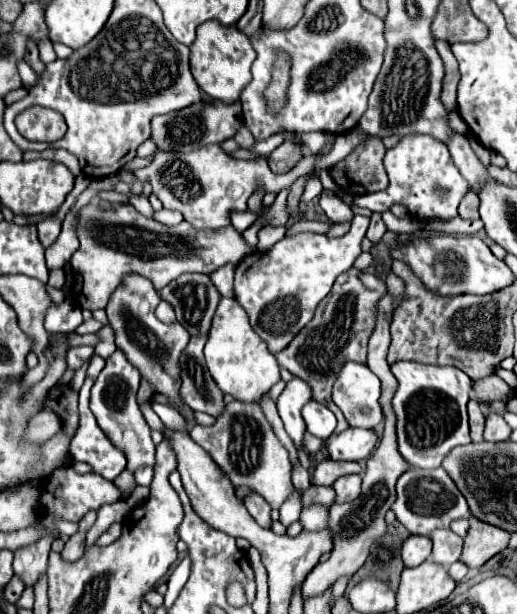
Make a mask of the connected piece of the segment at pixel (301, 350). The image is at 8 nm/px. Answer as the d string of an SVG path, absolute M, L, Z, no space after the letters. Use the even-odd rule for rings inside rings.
M355 267L341 273L331 293L317 305L315 317L297 333L293 345L275 355L281 367L287 367L295 377L305 379L311 385L315 401L323 403L335 413L337 417L335 433L345 431L349 425L345 423L345 417L341 415L337 405L331 401L331 387L337 377L333 376L333 373L339 375L341 367L347 361L367 361L367 341L375 327L375 305L385 293L387 293L385 281L375 273L365 273ZM327 376L333 376L333 379L327 379Z

